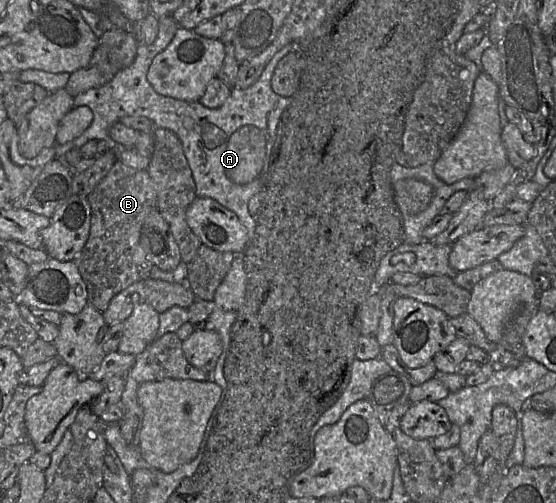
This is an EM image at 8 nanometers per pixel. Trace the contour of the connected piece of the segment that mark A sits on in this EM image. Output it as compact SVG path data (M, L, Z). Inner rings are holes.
M172 16L159 18L159 31L155 41L150 44L139 44L134 62L117 72L114 78L98 88L84 91L74 97L74 108L88 106L94 114L90 126L77 138L65 144L55 145L55 159L62 158L74 148L81 148L89 140L104 140L108 149L115 153L119 160L119 154L126 149L116 143L109 136L109 128L125 116L143 116L151 120L156 128L164 128L177 135L182 143L183 151L191 168L196 185L196 196L211 198L234 212L248 231L249 242L256 232L256 218L249 213L248 204L250 199L266 187L268 181L268 166L270 164L272 148L275 141L276 131L283 112L290 105L291 98L276 94L271 88L271 78L278 62L288 53L296 51L296 44L288 44L273 55L267 63L259 79L246 89L231 88L231 94L225 103L215 109L210 109L197 102L187 102L158 94L147 80L149 67L157 54L162 52L172 41L179 23Z

